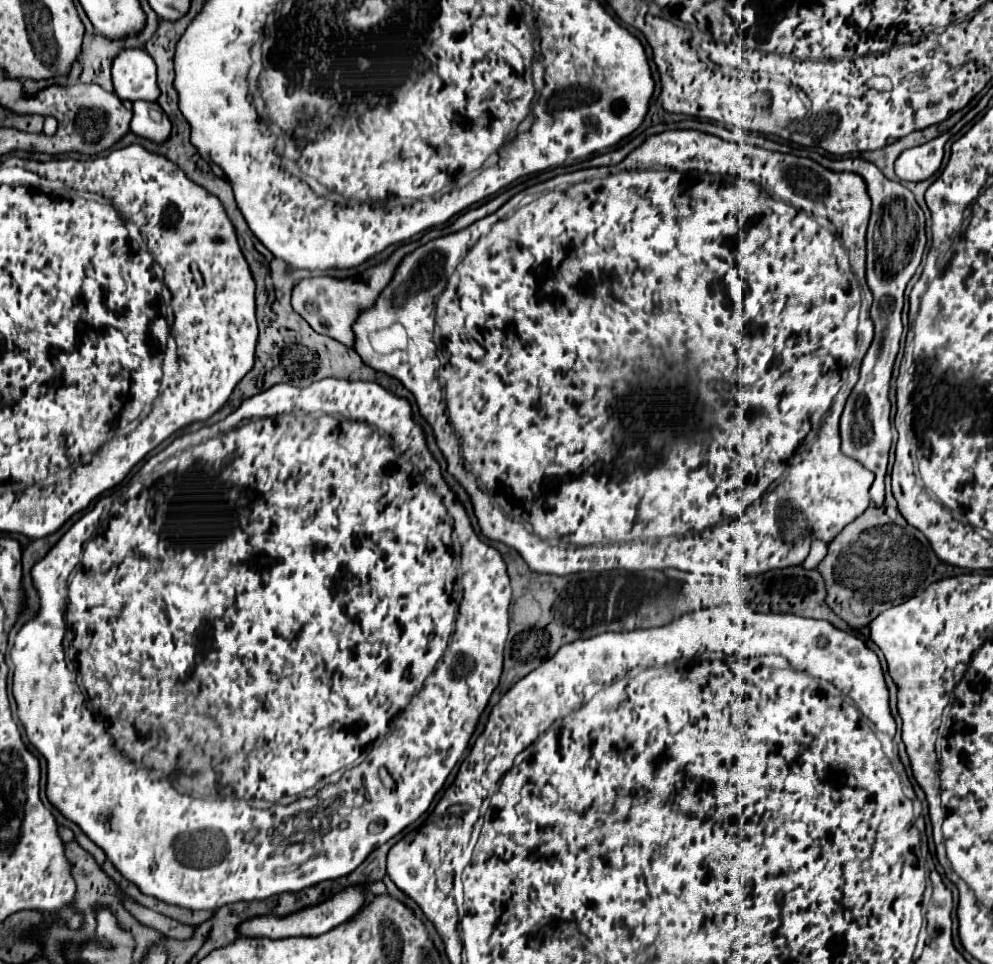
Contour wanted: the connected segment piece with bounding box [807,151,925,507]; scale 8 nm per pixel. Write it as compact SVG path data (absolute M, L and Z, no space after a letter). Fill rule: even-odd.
M809 151L807 157L821 163L833 171L853 171L863 177L867 185L867 193L873 201L873 209L869 219L869 233L867 233L867 285L873 295L871 319L874 324L874 338L863 365L861 365L861 379L857 381L851 397L847 399L845 411L841 415L841 439L843 439L843 453L861 461L867 469L875 473L875 481L871 487L871 501L879 507L883 503L883 479L889 459L891 447L891 401L889 401L889 385L893 375L893 363L899 353L899 339L901 339L901 309L903 309L903 291L909 279L915 275L921 255L925 249L925 215L917 205L913 193L903 187L899 181L889 181L873 163L851 157L851 159L829 159L815 151Z

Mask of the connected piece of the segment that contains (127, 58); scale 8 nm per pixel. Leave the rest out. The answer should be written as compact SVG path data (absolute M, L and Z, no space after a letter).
M127 49L113 61L113 85L121 101L157 101L159 87L155 63L147 51Z

